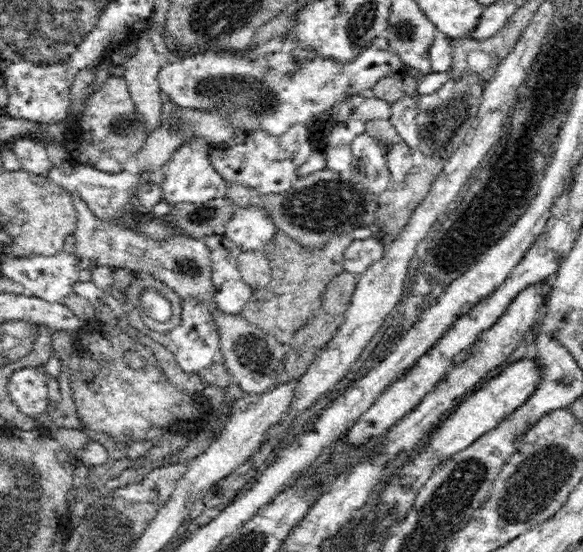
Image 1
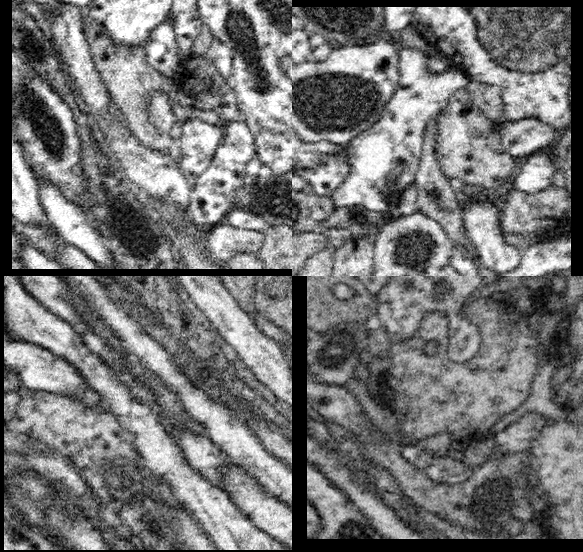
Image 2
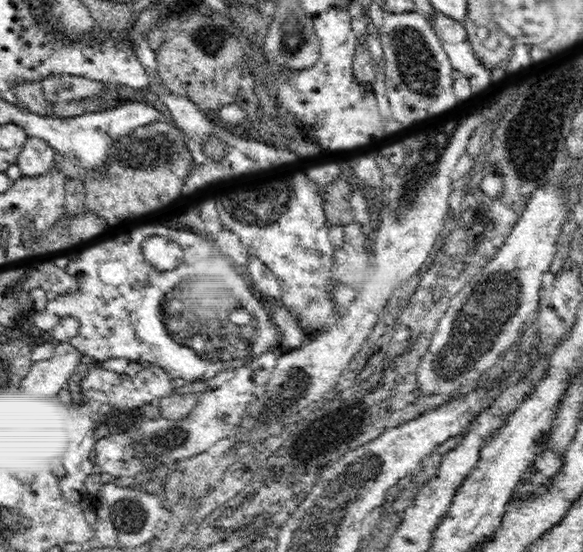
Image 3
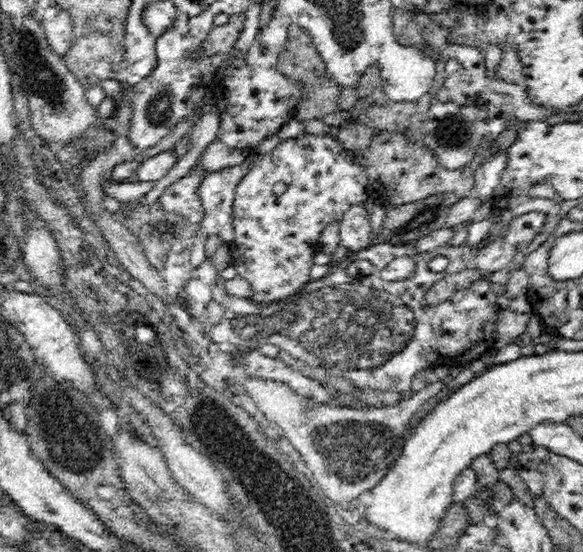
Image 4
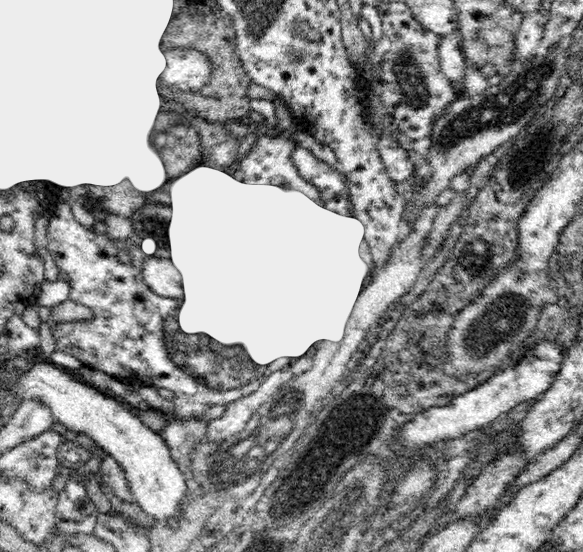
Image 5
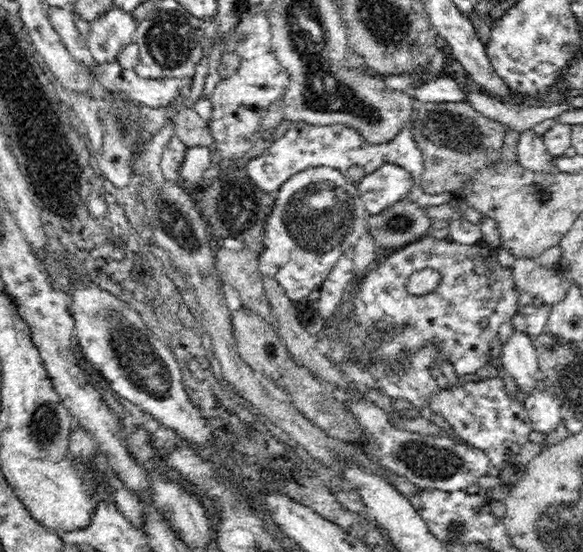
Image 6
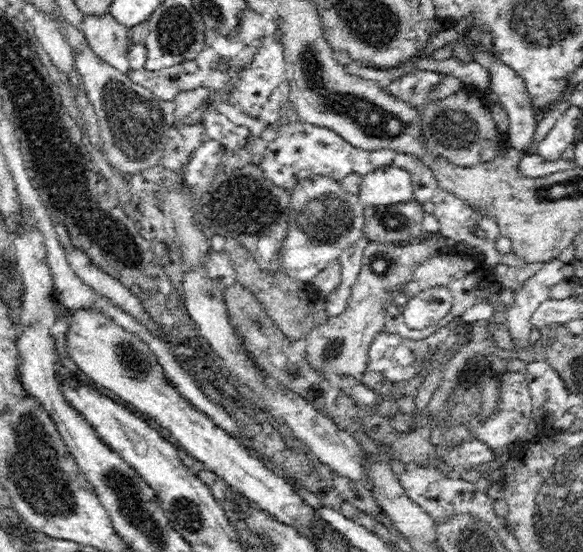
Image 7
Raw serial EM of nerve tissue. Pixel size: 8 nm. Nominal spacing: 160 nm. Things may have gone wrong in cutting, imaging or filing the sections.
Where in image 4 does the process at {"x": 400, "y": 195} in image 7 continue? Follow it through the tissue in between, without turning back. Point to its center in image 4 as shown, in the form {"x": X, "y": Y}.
{"x": 355, "y": 236}

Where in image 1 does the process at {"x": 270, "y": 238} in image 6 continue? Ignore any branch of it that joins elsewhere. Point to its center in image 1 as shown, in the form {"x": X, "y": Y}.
{"x": 251, "y": 230}

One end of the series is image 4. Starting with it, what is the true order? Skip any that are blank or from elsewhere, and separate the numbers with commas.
4, 5, 3, 6, 7, 1, 2

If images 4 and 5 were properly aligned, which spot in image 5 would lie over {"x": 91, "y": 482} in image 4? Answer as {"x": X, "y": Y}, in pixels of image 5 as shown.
{"x": 482, "y": 474}

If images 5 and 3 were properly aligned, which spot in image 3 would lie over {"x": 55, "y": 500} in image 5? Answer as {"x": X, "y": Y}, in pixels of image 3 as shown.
{"x": 51, "y": 492}

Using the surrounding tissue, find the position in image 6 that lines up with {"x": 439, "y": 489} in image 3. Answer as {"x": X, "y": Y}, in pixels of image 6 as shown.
{"x": 134, "y": 487}

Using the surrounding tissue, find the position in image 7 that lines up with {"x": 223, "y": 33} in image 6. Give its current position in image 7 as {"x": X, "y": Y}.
{"x": 228, "y": 26}

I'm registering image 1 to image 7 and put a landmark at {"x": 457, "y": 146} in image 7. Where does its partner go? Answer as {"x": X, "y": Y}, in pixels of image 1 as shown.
{"x": 125, "y": 146}

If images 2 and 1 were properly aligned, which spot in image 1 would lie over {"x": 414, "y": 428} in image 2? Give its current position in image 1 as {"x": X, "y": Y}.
{"x": 183, "y": 442}

